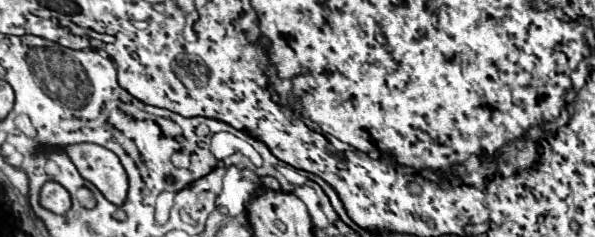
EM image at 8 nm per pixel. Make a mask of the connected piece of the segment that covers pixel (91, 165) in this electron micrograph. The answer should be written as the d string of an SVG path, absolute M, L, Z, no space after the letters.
M78 143L66 147L80 175L94 183L98 191L114 205L124 205L128 195L128 175L116 153L94 143Z

